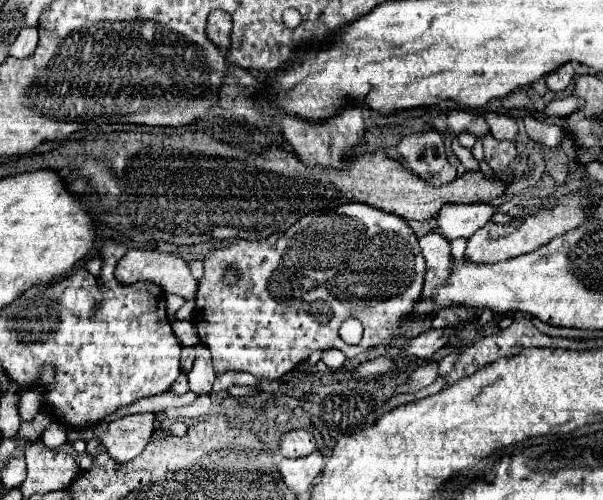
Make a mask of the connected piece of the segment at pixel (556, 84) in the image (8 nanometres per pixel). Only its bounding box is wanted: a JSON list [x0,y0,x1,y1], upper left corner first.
[544,63,574,91]

